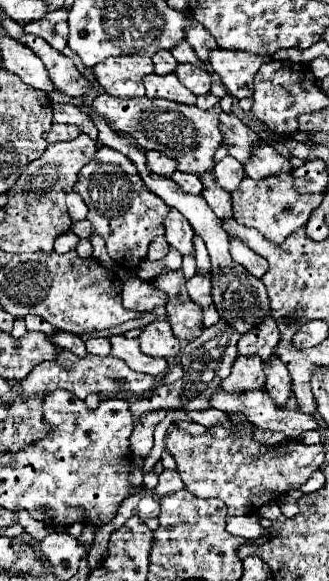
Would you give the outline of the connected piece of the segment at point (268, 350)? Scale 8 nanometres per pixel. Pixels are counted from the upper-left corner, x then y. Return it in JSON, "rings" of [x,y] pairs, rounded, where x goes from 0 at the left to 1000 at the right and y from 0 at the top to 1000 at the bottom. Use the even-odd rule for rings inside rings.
{"rings":[[[809,546],[809,563],[784,563],[784,570],[766,570],[760,577],[736,577],[723,587],[723,611],[784,611],[802,625],[821,625],[839,597],[851,590],[845,563],[833,549]]]}

